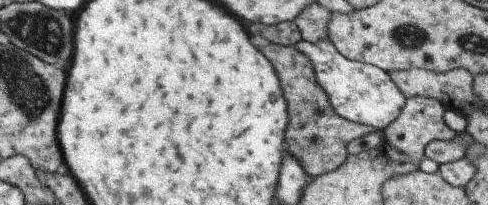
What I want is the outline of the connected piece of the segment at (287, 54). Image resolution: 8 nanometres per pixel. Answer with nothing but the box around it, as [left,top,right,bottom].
[260,43,374,178]

